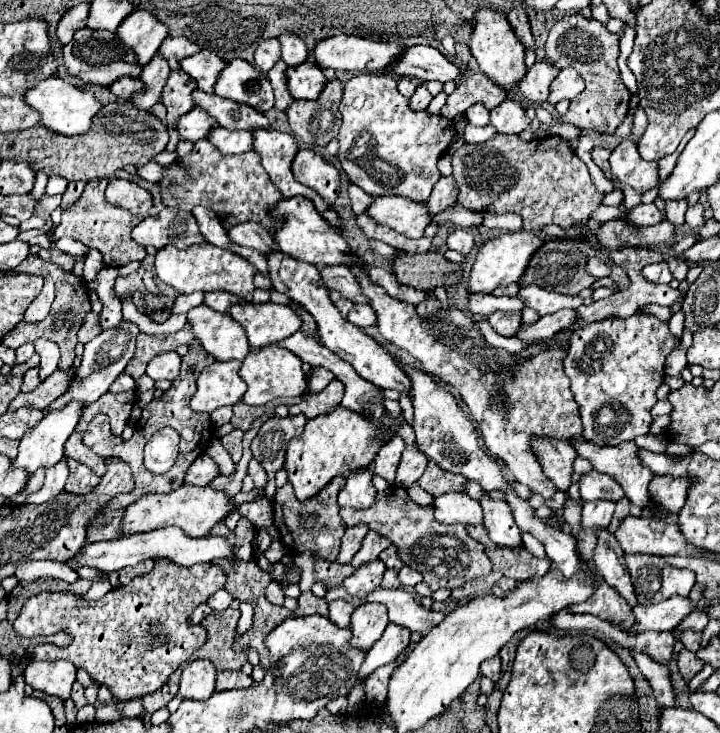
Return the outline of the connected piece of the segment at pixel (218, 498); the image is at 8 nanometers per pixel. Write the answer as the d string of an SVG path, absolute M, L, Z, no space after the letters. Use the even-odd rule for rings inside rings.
M183 484L175 492L169 492L169 494L145 494L137 502L129 504L125 508L125 512L123 512L123 518L121 518L121 534L139 534L139 532L165 528L165 526L159 526L159 524L173 524L173 526L185 530L185 534L205 536L233 508L235 506L231 504L229 496L225 496L223 492L215 492L209 486L199 488L199 486Z

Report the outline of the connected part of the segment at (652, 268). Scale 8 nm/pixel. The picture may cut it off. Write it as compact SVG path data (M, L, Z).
M655 262L643 268L643 278L647 282L661 282L661 284L669 284L673 280L667 262Z

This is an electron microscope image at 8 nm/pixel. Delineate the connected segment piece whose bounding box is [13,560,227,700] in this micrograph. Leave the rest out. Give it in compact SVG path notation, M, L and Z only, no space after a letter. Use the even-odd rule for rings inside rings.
M157 560L155 568L139 578L133 578L129 584L113 588L105 598L97 602L83 602L79 596L69 592L57 592L49 598L49 592L41 592L25 602L19 616L13 622L14 630L23 637L49 636L59 631L71 634L71 644L67 648L57 646L37 646L33 652L33 660L69 660L77 668L89 672L93 682L105 684L117 700L131 700L137 696L145 696L149 692L159 690L167 678L191 658L195 650L199 650L205 640L207 632L201 626L191 626L187 620L191 612L207 602L207 598L225 586L227 574L217 564L195 564L191 568L183 568L171 564L167 560Z

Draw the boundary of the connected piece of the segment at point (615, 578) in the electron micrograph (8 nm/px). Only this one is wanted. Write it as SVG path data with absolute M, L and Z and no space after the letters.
M607 528L595 530L595 536L597 536L597 546L595 546L595 554L593 554L593 564L599 572L599 576L609 586L613 586L627 600L629 606L635 606L637 600L635 600L631 578L627 574L623 548L619 546L615 536Z

